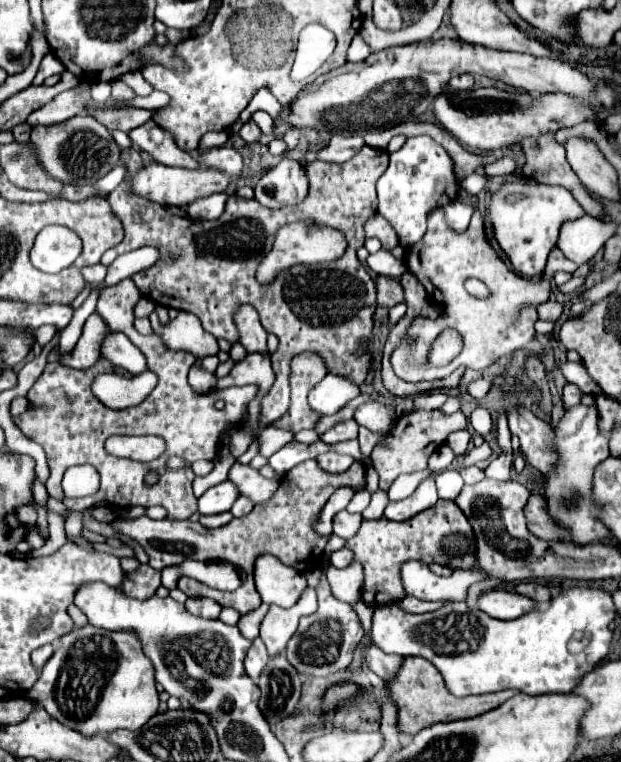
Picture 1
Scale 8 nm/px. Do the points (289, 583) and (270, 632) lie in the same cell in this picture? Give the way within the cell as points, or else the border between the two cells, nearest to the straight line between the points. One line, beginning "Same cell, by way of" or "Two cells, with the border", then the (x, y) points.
Two cells, with the border (270, 606), (278, 605), (282, 608), (293, 607), (293, 605), (295, 605), (295, 603), (299, 601), (301, 595), (303, 595), (305, 589), (308, 587)

